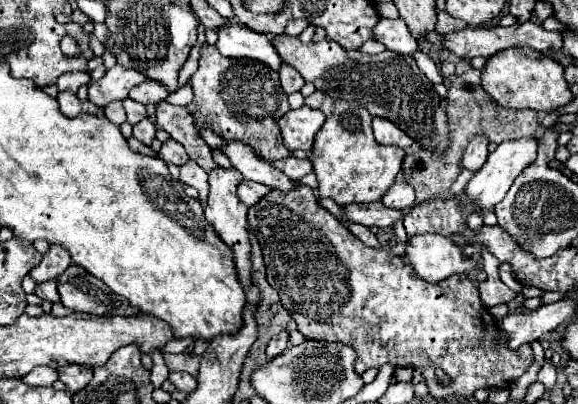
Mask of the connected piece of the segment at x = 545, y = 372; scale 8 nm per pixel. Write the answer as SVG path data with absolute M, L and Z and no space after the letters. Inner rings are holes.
M545 359L545 361L543 361L543 367L541 367L537 379L539 379L546 388L552 388L553 385L555 385L557 369L555 369L555 365L553 365L551 359Z

